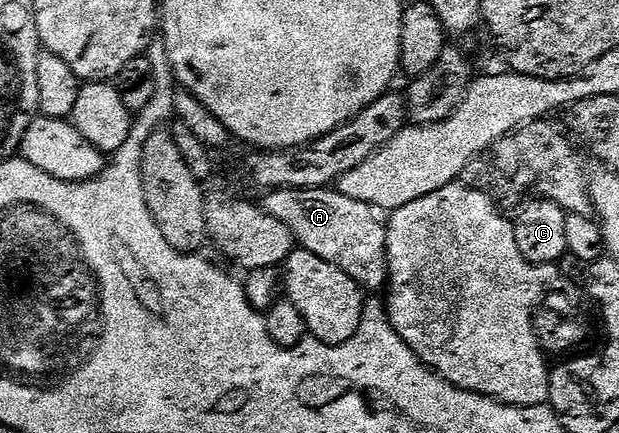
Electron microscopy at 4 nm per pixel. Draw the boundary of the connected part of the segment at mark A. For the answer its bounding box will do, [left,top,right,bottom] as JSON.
[263,188,389,290]

